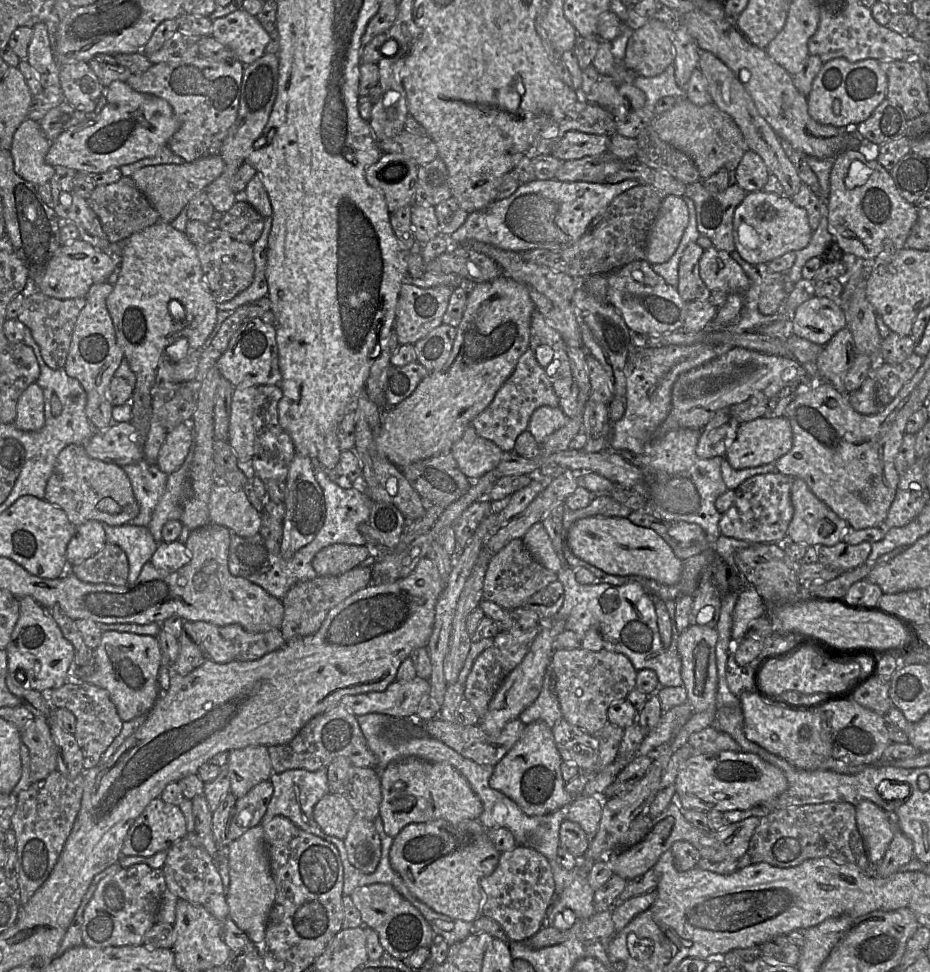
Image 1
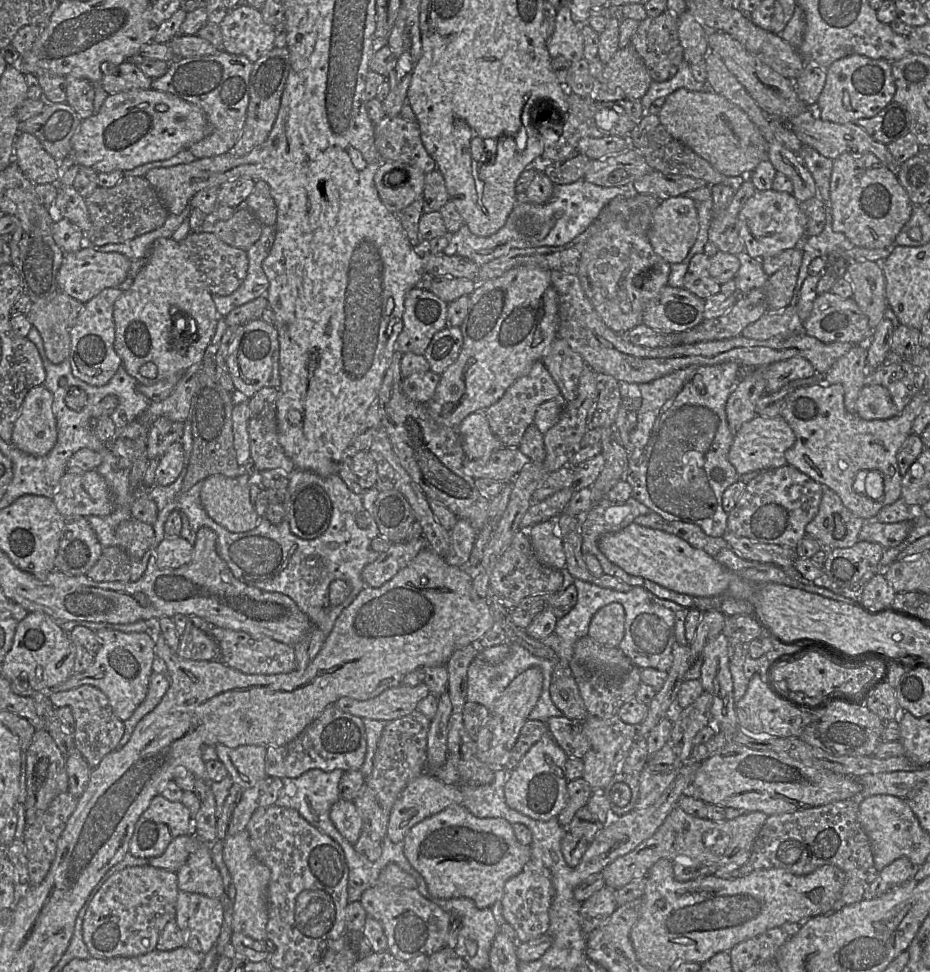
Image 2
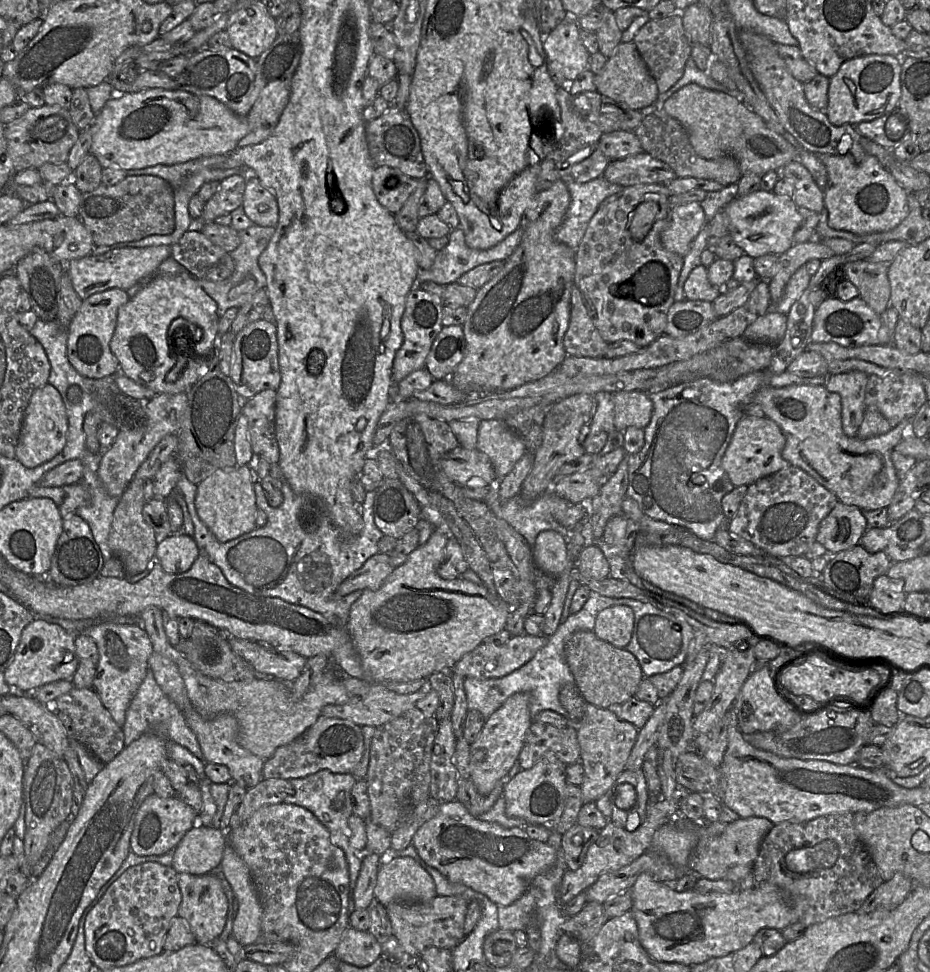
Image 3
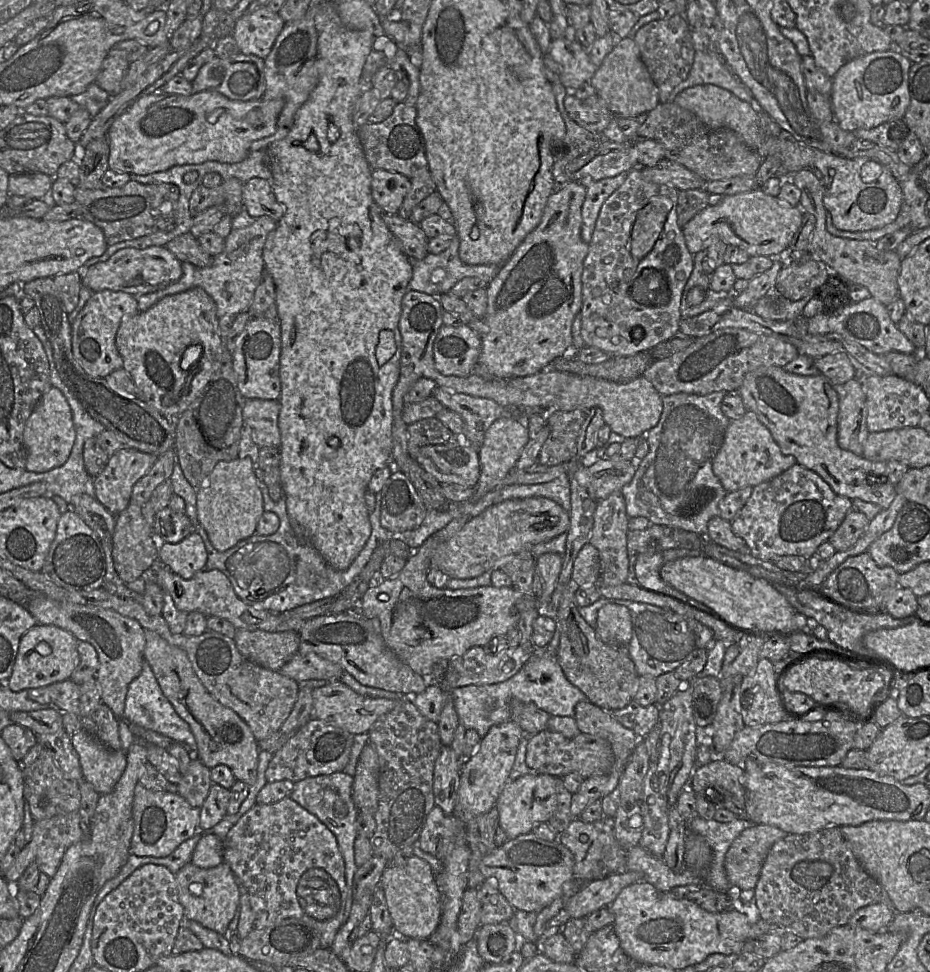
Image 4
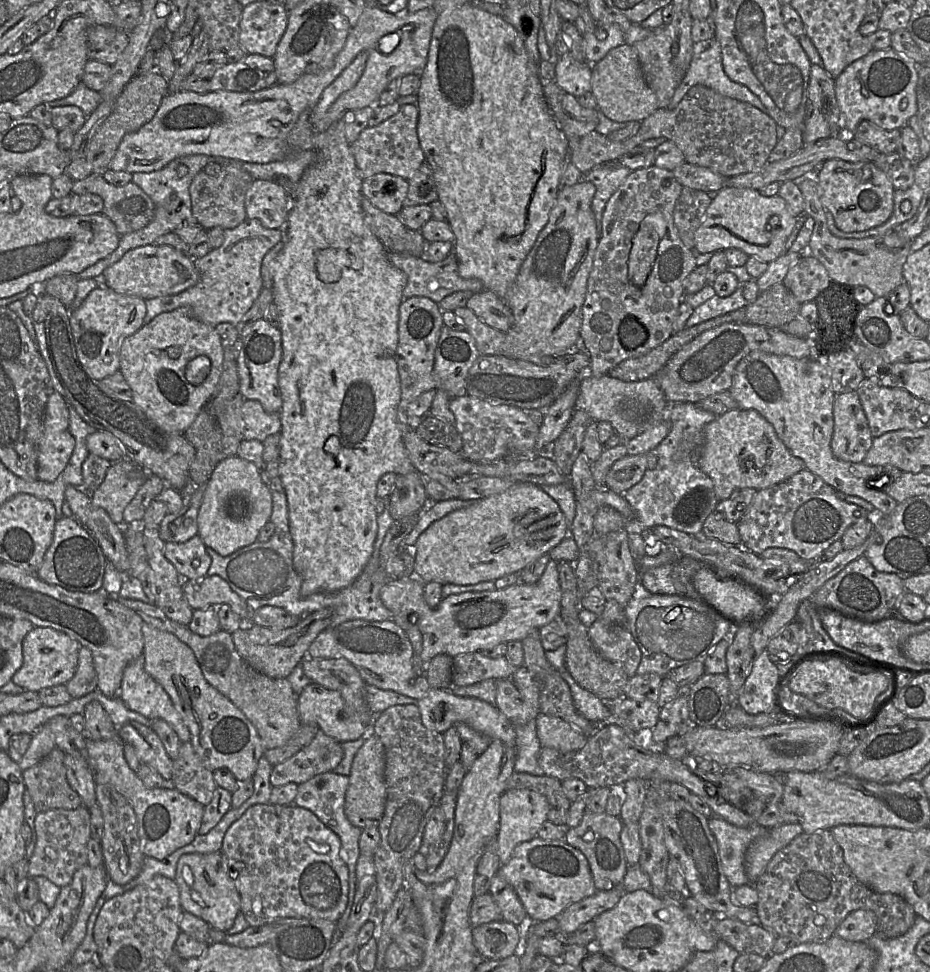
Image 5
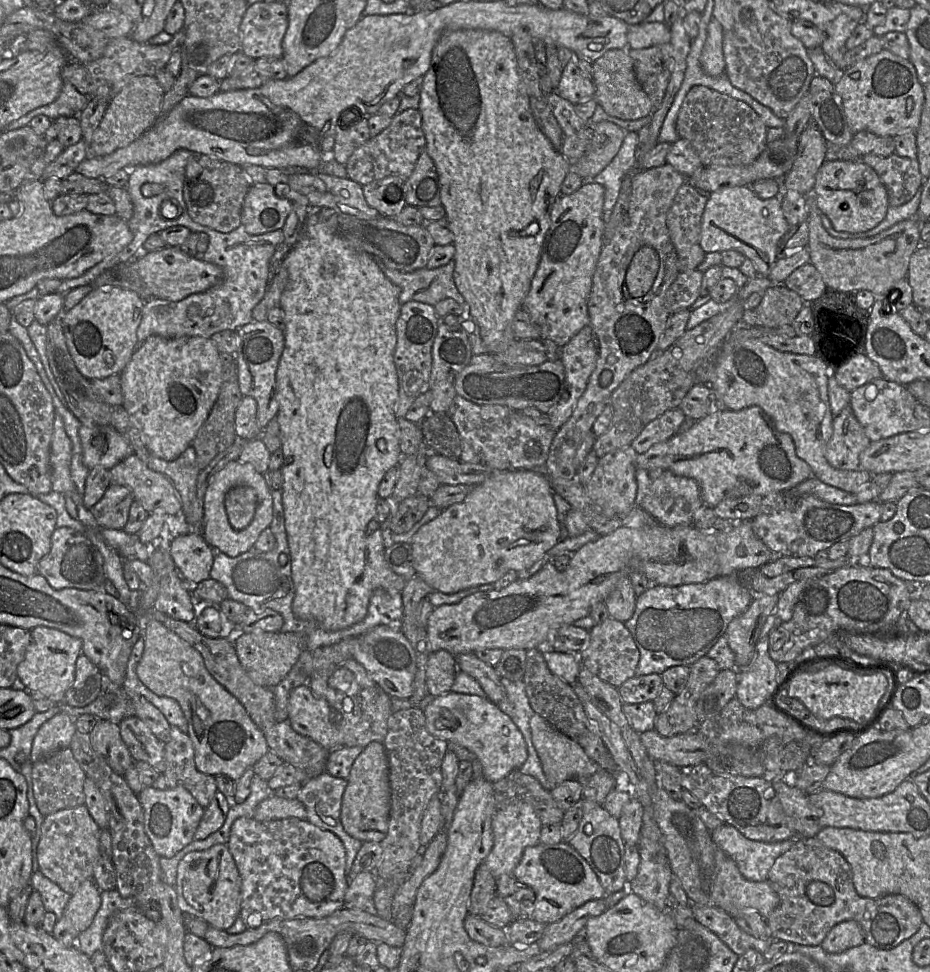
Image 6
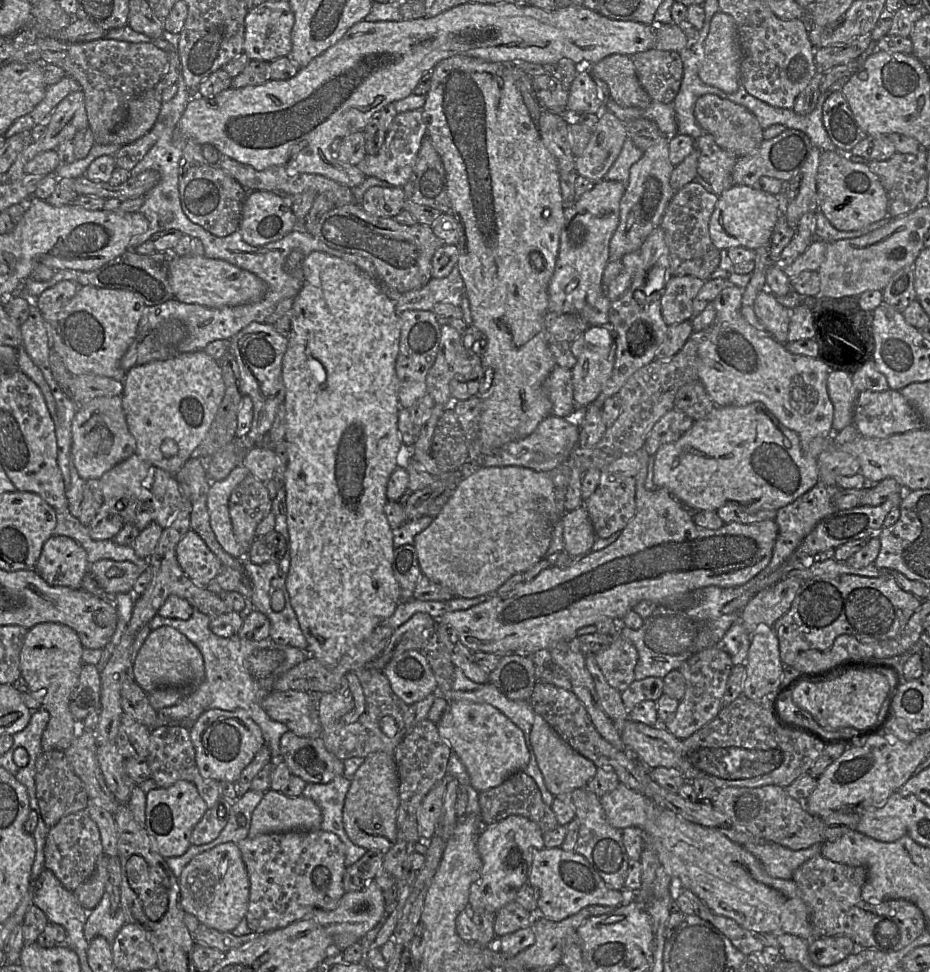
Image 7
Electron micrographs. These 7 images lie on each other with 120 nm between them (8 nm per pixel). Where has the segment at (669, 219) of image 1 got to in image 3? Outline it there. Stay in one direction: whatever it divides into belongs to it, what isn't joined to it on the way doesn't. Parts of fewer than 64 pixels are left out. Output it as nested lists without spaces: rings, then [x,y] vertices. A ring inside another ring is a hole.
[[[691,202],[671,208],[671,219],[661,232],[660,239],[666,250],[684,257],[706,224],[699,202]]]

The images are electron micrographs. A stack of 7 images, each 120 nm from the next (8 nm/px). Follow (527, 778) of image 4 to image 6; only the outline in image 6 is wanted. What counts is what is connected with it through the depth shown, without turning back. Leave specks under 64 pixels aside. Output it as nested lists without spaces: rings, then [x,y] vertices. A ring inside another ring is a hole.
[[[517,802],[496,810],[492,818],[493,847],[482,864],[488,868],[495,879],[503,874],[512,875],[522,858],[524,850],[540,843],[541,829],[542,823],[528,803]]]

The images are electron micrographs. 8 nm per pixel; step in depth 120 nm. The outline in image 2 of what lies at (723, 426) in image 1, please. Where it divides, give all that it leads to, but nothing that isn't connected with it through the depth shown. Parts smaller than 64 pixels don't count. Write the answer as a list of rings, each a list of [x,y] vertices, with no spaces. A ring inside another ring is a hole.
[[[757,367],[751,371],[738,383],[727,400],[727,421],[733,434],[736,434],[744,423],[757,416],[755,408],[766,389],[764,368]]]

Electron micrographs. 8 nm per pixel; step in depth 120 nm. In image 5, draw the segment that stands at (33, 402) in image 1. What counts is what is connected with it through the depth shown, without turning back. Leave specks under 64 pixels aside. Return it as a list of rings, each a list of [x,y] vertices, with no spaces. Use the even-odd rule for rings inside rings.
[[[54,391],[46,404],[43,434],[38,445],[37,476],[53,482],[66,468],[75,447],[69,429],[69,411],[62,396]]]

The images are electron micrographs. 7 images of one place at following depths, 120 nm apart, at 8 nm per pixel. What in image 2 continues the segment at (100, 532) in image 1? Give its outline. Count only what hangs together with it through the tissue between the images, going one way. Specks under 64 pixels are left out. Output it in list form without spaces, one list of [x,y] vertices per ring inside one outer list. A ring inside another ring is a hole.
[[[67,518],[55,559],[55,570],[70,576],[86,575],[98,561],[102,549],[87,518]]]

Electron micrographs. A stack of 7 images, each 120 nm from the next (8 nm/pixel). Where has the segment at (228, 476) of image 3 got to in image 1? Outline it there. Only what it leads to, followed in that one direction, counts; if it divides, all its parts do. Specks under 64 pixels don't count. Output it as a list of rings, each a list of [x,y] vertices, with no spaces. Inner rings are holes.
[[[226,483],[214,485],[209,501],[211,523],[221,525],[240,537],[252,537],[259,533],[262,513],[259,513],[250,503],[244,488],[235,488]]]

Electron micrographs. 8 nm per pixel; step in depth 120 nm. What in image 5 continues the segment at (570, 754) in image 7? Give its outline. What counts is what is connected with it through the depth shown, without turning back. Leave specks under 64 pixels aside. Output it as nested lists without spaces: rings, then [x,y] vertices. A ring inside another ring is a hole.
[[[539,714],[536,732],[541,747],[553,748],[562,753],[582,749],[587,737],[561,718]]]

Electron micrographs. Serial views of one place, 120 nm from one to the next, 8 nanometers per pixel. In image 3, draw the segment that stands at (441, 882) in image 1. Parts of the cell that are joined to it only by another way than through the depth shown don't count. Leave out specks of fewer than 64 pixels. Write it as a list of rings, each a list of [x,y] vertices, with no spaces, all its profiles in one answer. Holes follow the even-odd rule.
[[[457,800],[440,802],[438,813],[418,828],[411,845],[427,865],[438,870],[450,882],[484,894],[491,902],[500,906],[516,902],[529,888],[531,881],[537,875],[547,872],[557,861],[557,850],[552,844],[531,839],[518,827],[505,828],[493,822],[481,821],[473,817]]]

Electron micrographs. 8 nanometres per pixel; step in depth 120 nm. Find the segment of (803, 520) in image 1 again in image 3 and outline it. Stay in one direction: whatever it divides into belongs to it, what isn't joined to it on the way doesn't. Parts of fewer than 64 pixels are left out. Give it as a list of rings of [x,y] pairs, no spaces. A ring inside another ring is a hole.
[[[838,501],[820,522],[816,541],[827,551],[836,554],[858,545],[868,528],[861,509]]]

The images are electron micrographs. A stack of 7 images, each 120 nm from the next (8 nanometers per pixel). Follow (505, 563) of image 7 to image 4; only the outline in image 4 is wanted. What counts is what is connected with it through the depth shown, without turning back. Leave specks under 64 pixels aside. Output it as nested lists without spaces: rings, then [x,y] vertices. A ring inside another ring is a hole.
[[[545,497],[510,499],[492,505],[478,516],[470,518],[449,540],[440,544],[430,558],[430,567],[450,578],[476,578],[494,569],[500,569],[514,555],[539,543],[567,533],[569,512]]]

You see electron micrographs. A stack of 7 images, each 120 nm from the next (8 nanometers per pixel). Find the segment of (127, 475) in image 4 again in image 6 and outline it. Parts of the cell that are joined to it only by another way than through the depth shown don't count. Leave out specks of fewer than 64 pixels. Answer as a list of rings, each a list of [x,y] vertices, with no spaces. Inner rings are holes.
[[[110,484],[91,510],[100,528],[123,529],[133,501],[133,493],[129,487]]]

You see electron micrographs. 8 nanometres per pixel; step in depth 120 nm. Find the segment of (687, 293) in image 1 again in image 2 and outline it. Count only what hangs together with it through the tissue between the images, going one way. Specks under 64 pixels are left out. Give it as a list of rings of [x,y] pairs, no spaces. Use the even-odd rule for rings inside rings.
[[[703,252],[695,254],[684,276],[684,288],[703,300],[718,294],[721,286],[709,274],[709,259]]]

